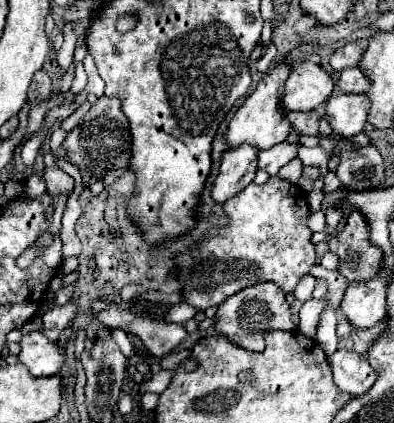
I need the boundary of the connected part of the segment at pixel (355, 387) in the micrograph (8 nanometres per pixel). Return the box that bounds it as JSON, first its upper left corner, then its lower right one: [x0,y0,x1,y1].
[329,349,377,397]

